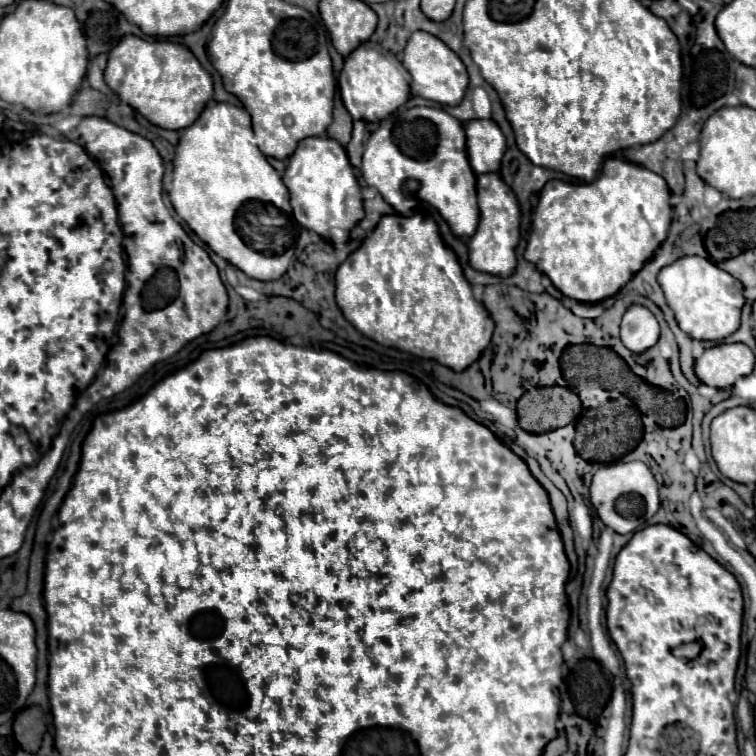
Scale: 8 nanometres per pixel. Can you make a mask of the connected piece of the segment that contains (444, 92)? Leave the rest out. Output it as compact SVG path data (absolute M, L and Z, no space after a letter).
M416 31L408 39L404 53L402 53L402 63L406 71L410 73L410 91L412 95L420 95L428 101L436 101L442 105L458 105L468 89L468 73L460 57L446 47L438 37L426 33L426 31Z

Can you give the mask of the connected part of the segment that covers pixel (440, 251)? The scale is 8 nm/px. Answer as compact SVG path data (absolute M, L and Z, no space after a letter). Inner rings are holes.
M384 215L376 229L362 241L362 245L348 255L348 259L336 271L336 303L344 317L366 337L380 345L394 347L416 357L434 359L454 371L464 371L472 365L480 353L490 345L494 333L494 321L480 301L474 299L472 287L466 281L462 267L450 247L444 245L438 225L430 215ZM432 255L442 255L442 271L434 263ZM446 271L458 271L458 281L462 281L462 293Z

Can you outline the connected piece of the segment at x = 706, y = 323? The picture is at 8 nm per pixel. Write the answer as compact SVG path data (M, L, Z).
M698 255L680 257L658 273L658 283L680 329L692 339L718 341L732 335L740 327L740 309L744 305L742 283L716 267L710 259Z

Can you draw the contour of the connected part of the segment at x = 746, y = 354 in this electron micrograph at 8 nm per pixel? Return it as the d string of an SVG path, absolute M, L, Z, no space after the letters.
M722 343L710 347L696 359L696 377L710 387L730 387L738 377L754 369L754 353L744 343Z

